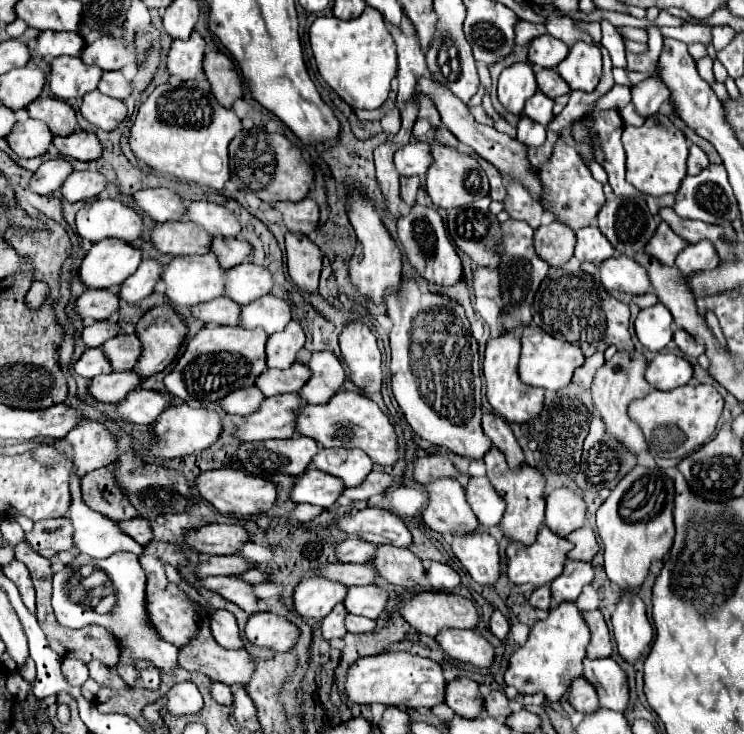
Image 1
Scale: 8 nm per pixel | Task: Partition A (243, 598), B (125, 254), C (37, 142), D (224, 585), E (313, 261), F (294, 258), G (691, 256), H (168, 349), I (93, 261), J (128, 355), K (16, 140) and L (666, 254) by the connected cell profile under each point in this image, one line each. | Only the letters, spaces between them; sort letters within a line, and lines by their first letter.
A D
B I
C K
E F
G
H
J
L

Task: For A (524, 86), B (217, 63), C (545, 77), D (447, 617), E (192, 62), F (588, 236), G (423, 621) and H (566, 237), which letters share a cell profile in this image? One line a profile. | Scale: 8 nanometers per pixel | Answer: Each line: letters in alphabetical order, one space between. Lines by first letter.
A
B
C
D G
E
F
H

